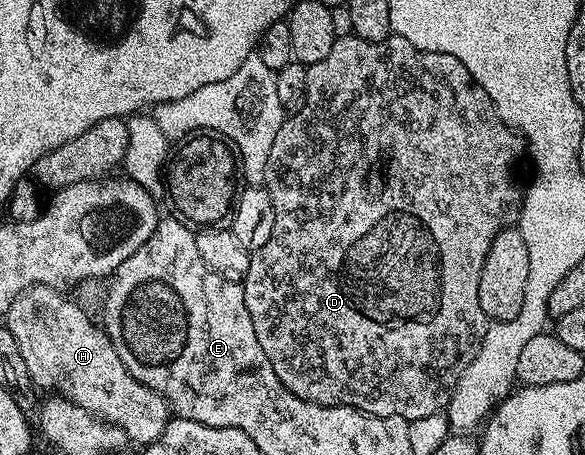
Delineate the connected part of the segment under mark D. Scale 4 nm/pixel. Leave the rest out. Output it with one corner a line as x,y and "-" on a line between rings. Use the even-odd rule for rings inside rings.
353,35
335,36
332,43
332,51
328,51
325,59
320,59
320,63
312,63
306,66
308,83
306,84
306,98
304,103
295,113
289,114
283,120
279,133
276,135
276,143
272,143
272,155
268,155
266,172
264,174
264,187
270,192
270,202
274,208
274,226
272,235
264,247
253,250
248,263
246,276
242,278
240,284
244,291
244,303
248,307
248,315
252,315
252,327
256,331
256,339
260,339
260,347
264,347
264,355
274,364
276,375
292,395
296,395
305,401
311,401
317,405
347,405
353,409
359,409
365,413
371,413
377,417
403,417
405,421
412,422
416,419
424,419
424,415
443,412
453,395
453,389
460,382
460,377
464,369
476,358
477,352
481,349
481,341
486,333
488,318
480,307
480,275
484,267
484,259
488,255
488,247
492,247
492,239
502,229
509,229
517,222
522,214
522,199
524,196
524,177
522,181
522,160
528,157
528,142
522,134
516,132
511,125
504,123
484,87
472,79
468,67
456,59
456,55
447,53
437,53
436,51
424,51
420,47
412,47
408,39
403,37
388,36
383,41
369,41
360,39

